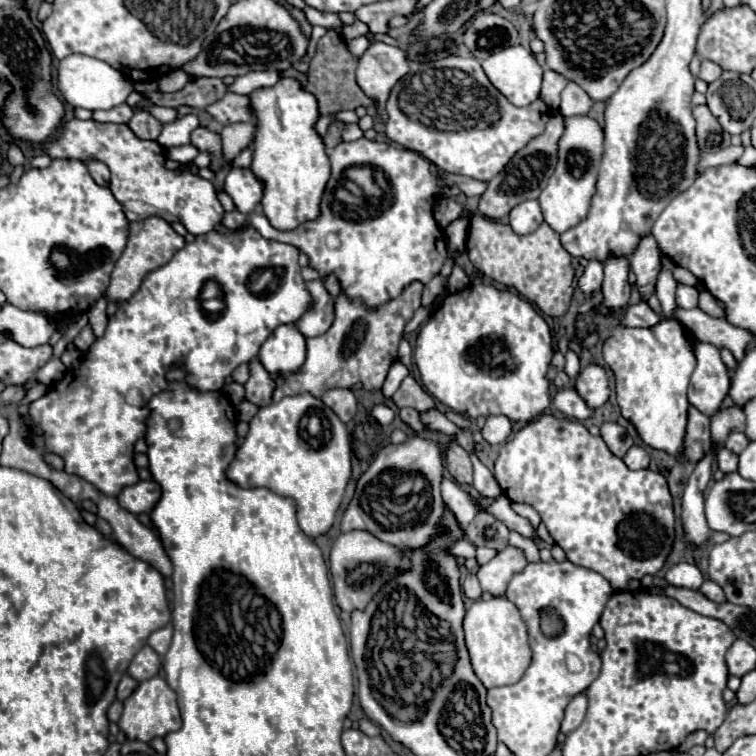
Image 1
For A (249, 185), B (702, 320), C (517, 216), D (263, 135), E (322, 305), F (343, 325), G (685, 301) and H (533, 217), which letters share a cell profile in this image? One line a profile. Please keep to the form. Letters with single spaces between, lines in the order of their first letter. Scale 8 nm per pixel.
A
B
C H
D
E
F
G

